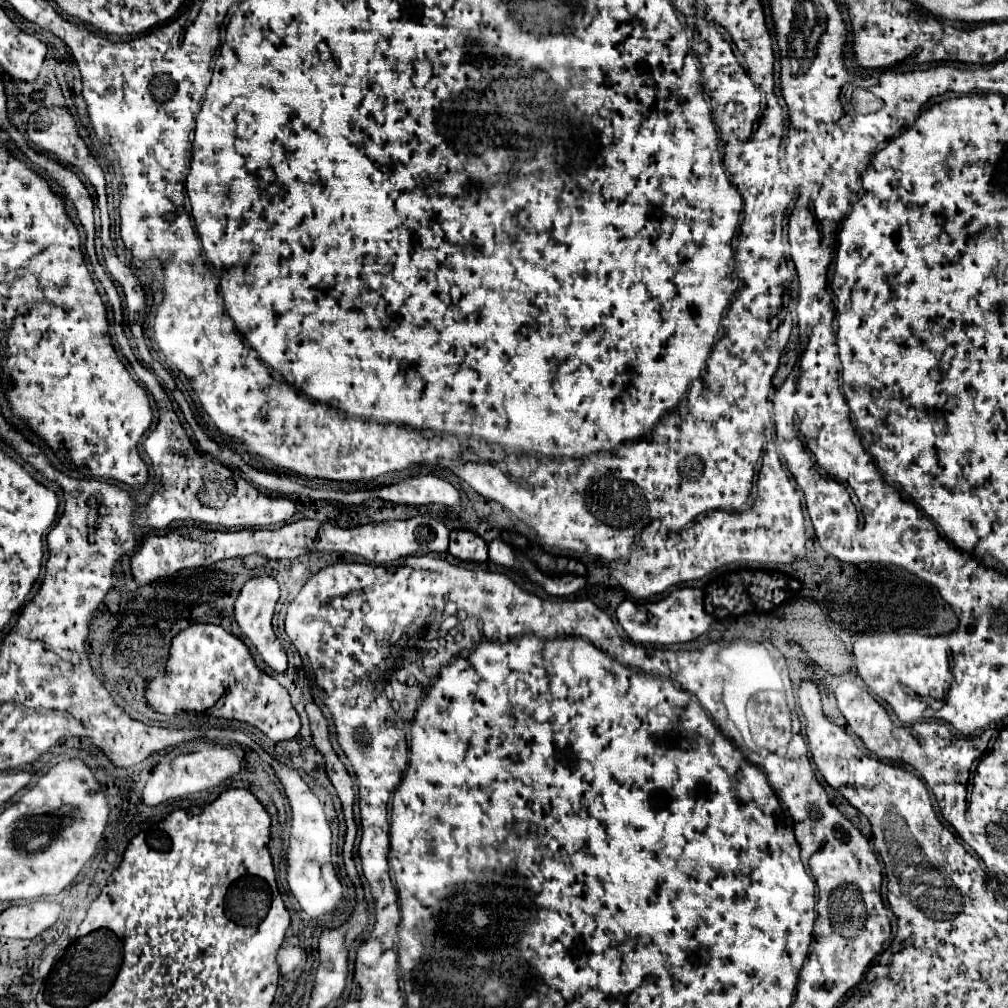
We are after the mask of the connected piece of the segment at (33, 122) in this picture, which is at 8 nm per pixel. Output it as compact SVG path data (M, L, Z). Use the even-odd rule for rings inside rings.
M53 106L53 108L39 108L35 114L31 114L31 118L27 122L27 140L33 142L41 152L51 154L65 168L77 168L77 172L87 176L89 184L95 188L95 194L97 194L97 206L99 206L99 212L101 212L101 234L103 234L103 240L107 240L109 238L109 214L107 214L105 176L103 176L101 166L95 162L95 158L87 150L83 138L79 136L75 120L71 118L71 114L67 110L63 110L63 108L57 108L57 106Z

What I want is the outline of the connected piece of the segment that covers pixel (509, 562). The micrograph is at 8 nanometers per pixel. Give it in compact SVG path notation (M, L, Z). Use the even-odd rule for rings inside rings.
M493 540L493 542L489 542L489 560L493 564L505 566L505 568L513 568L513 564L515 564L515 552L503 540Z

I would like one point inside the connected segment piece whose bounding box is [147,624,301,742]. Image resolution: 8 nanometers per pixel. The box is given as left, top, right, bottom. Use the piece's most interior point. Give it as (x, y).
(208, 669)

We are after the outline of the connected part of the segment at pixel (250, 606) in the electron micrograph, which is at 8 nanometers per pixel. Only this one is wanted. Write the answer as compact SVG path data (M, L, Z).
M271 576L251 578L245 582L243 590L239 592L239 596L235 600L235 620L241 628L241 632L251 640L251 644L255 646L255 650L263 658L263 662L275 672L285 672L287 656L285 656L285 650L271 628L271 618L273 618L273 610L275 610L277 600L279 600L279 586L277 586L275 578L271 578Z

